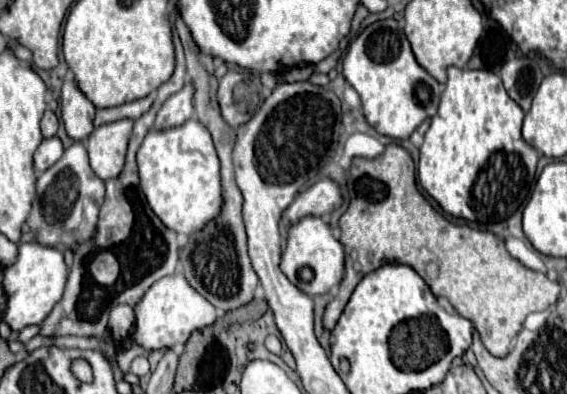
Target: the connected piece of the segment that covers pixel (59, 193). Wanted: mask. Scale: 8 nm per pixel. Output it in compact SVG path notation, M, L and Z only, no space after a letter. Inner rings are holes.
M73 143L61 159L39 175L35 185L35 199L31 203L31 213L27 217L27 227L35 233L35 243L55 247L59 251L73 249L81 239L89 239L95 233L99 207L105 199L105 183L95 177L89 167L89 159L83 143ZM85 223L83 233L79 233L79 225Z

